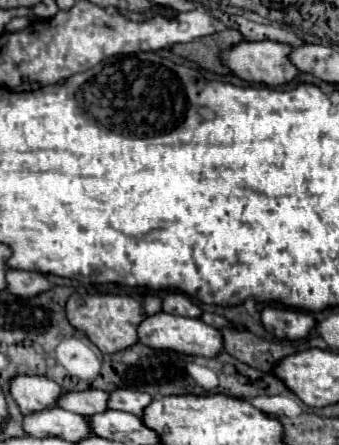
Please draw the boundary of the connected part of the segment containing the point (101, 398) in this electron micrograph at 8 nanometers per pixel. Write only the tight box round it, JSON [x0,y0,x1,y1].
[58,389,106,415]

